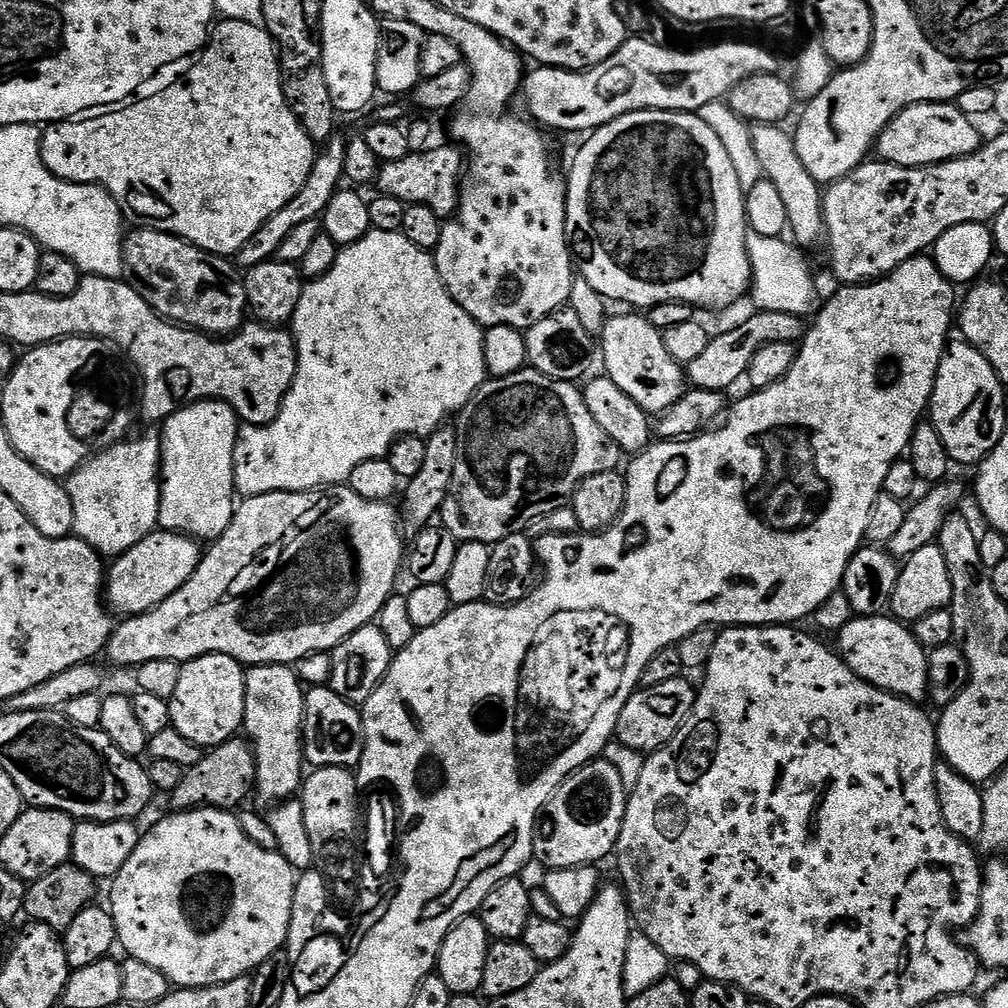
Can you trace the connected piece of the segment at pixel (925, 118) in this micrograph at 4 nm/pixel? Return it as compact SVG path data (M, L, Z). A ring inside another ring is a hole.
M955 103L915 104L902 110L890 121L874 148L877 153L880 151L881 161L898 166L921 168L927 164L941 164L978 151L982 137L972 124L975 124L973 117L962 114Z

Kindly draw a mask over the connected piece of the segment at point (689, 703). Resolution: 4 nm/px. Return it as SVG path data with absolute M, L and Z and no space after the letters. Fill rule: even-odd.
M688 678L662 682L649 688L641 687L633 692L626 706L622 706L620 720L616 723L615 739L622 746L641 754L651 754L666 747L674 734L678 734L678 730L687 722L696 705L697 695L697 685L692 685Z

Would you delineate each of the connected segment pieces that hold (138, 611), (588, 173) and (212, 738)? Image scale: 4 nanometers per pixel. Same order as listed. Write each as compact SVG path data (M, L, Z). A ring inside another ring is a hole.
M157 530L142 538L129 552L111 561L106 572L106 604L121 617L140 616L157 608L174 594L194 574L200 565L202 548L191 536Z
M631 112L622 118L603 124L587 137L580 153L572 160L572 169L566 172L568 201L566 202L566 230L568 247L572 250L575 267L579 275L590 282L605 301L621 300L633 304L636 310L651 310L655 304L675 302L691 304L700 308L728 308L749 295L752 287L752 263L748 257L748 237L750 229L745 208L746 189L734 174L734 162L726 154L726 146L718 139L718 134L702 122L695 112Z
M206 654L180 664L178 686L168 700L171 728L182 738L190 738L202 750L217 748L233 739L244 727L244 707L248 701L245 665L226 654Z

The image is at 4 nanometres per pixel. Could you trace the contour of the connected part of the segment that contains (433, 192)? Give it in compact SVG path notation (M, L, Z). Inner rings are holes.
M449 146L442 150L430 150L426 154L409 152L406 158L398 158L398 162L381 163L378 173L379 191L385 196L398 198L404 205L425 204L442 218L451 218L456 214L460 204L460 186L462 169L466 160L461 149Z

